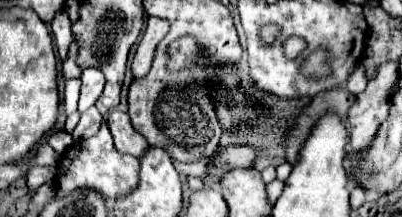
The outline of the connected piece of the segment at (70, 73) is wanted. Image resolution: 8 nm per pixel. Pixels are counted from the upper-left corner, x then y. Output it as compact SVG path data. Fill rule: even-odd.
M72 43L72 49L70 49L70 57L62 63L62 77L64 81L70 81L70 79L80 79L82 77L82 71L76 67L74 63L74 57L76 57L76 43Z

